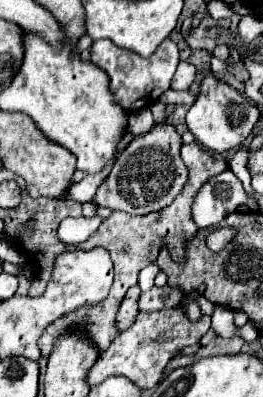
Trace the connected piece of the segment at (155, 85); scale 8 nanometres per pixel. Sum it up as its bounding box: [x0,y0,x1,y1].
[90,38,178,112]

